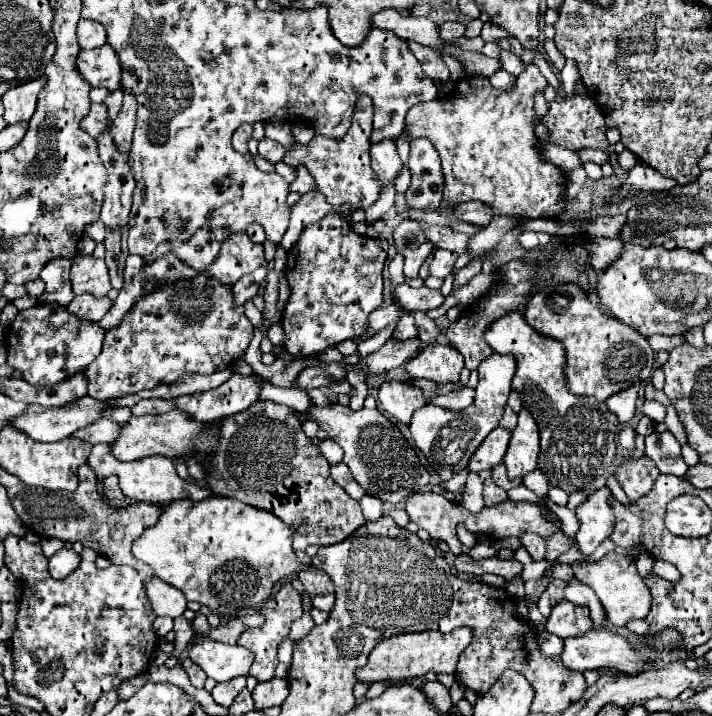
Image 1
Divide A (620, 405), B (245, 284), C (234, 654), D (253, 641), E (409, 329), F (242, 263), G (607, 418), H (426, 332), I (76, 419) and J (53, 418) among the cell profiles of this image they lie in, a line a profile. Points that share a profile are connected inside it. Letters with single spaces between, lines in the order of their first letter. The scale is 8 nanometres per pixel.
A
B
C
D
E
F
G
H
I J

